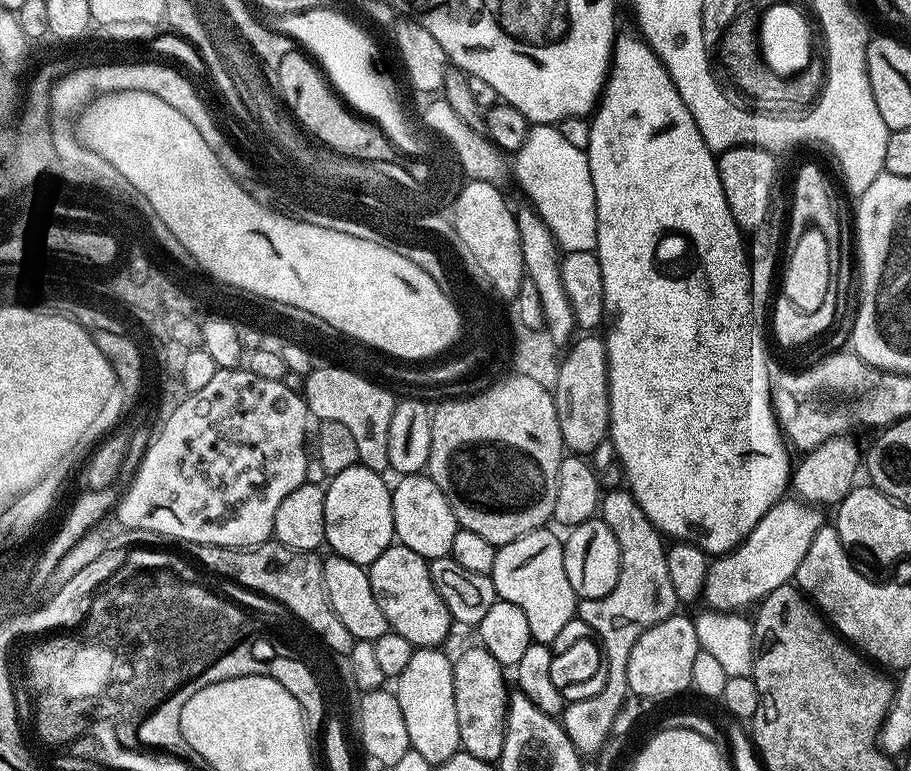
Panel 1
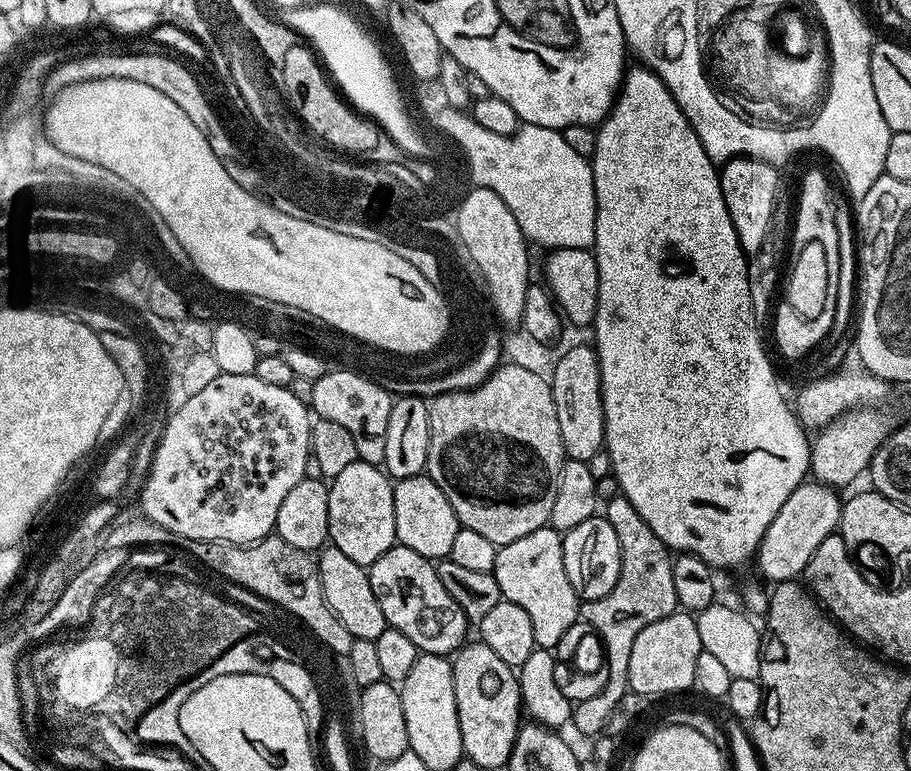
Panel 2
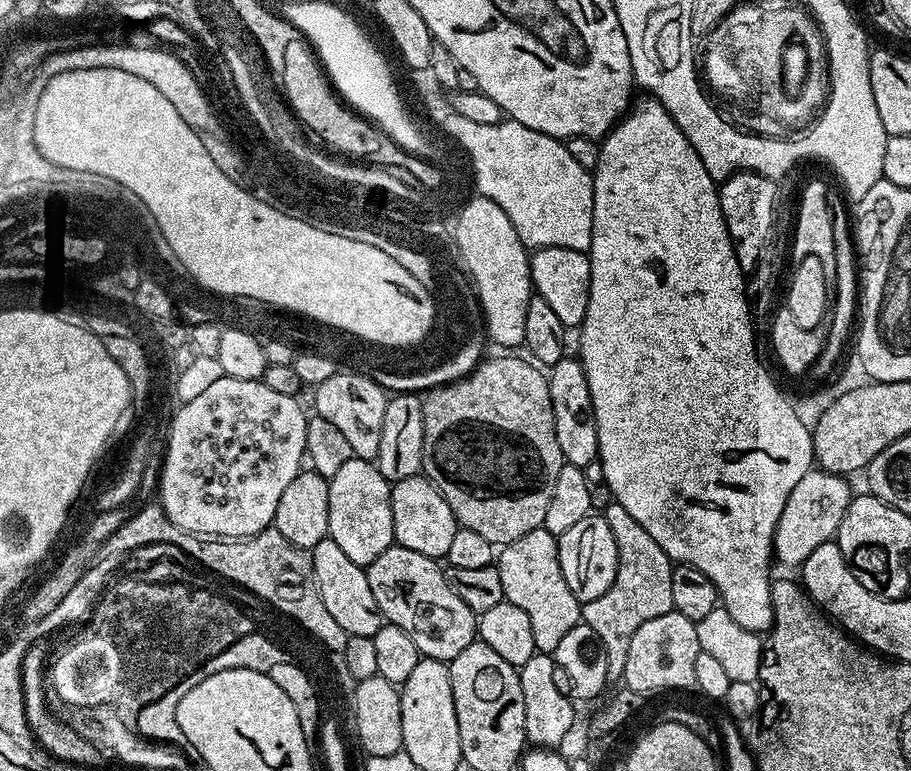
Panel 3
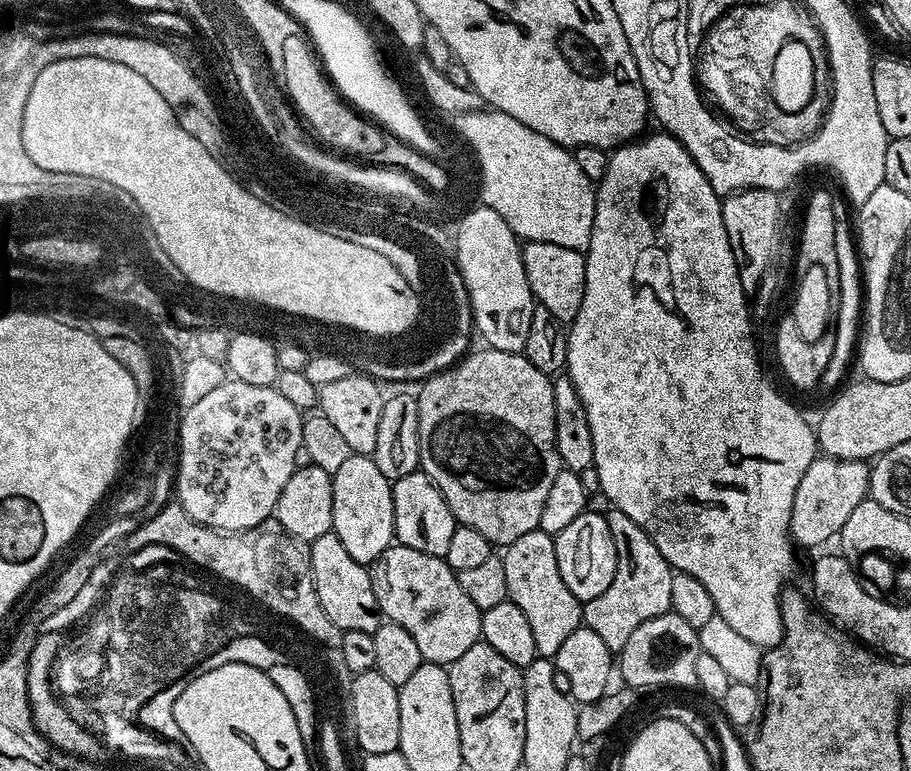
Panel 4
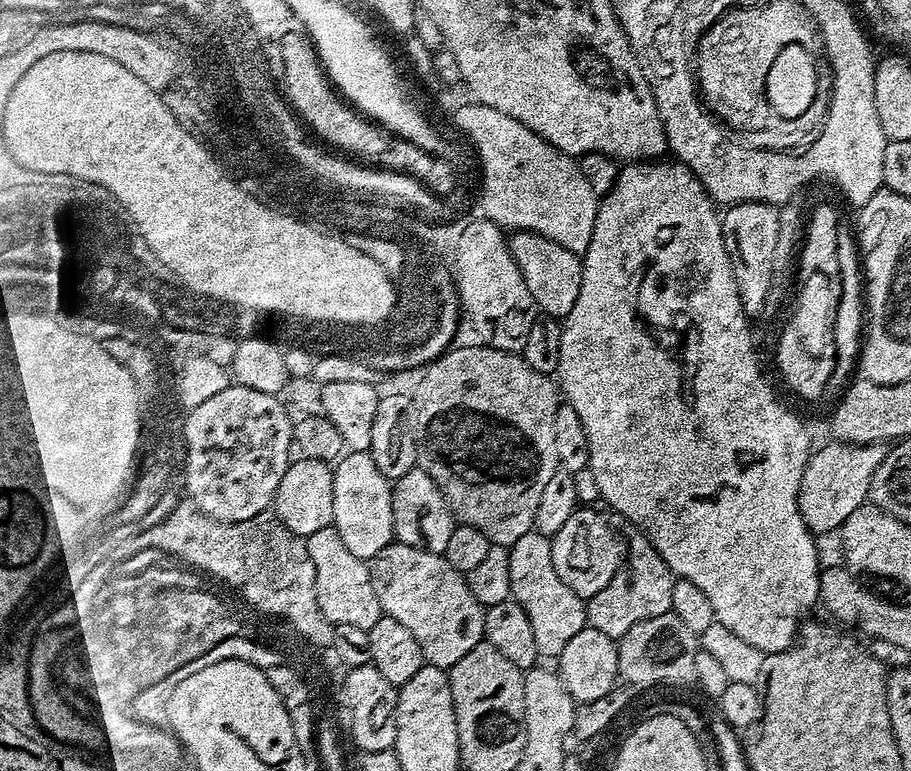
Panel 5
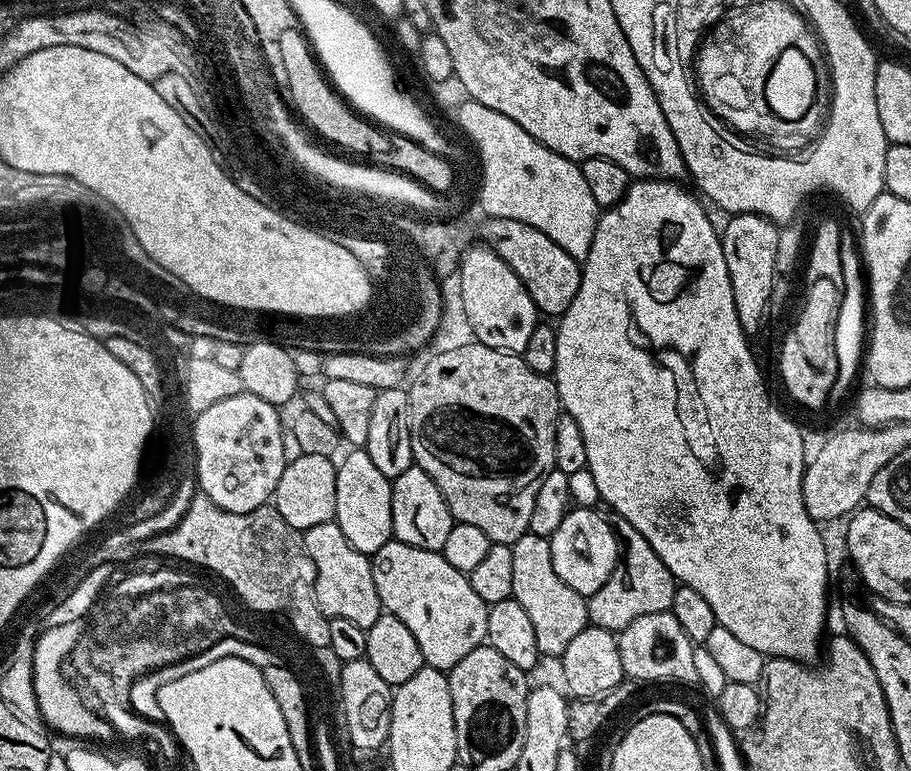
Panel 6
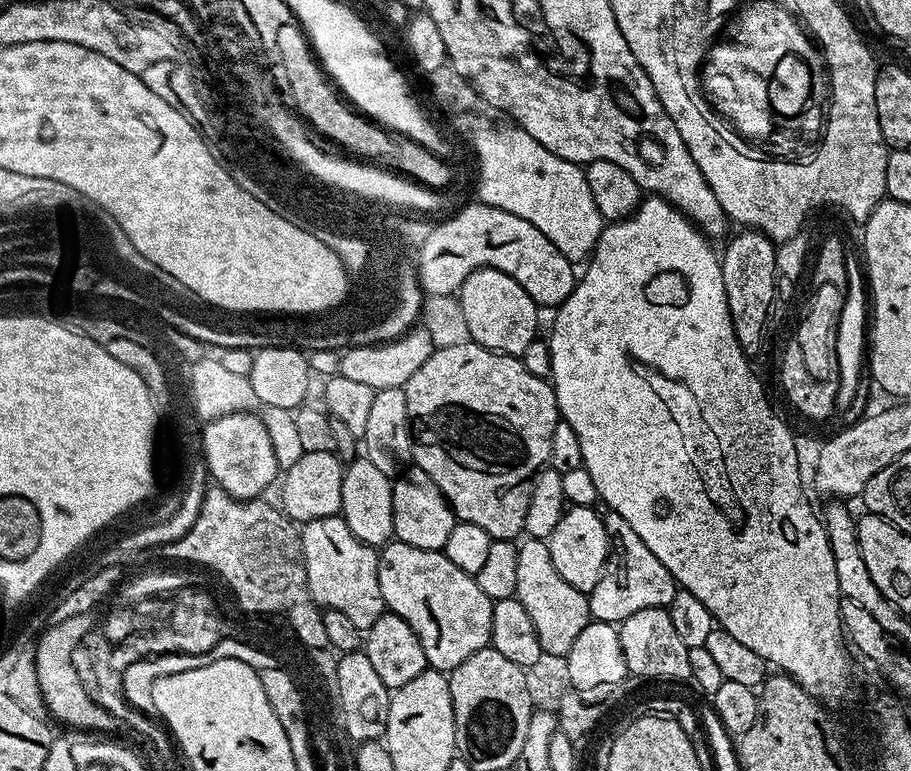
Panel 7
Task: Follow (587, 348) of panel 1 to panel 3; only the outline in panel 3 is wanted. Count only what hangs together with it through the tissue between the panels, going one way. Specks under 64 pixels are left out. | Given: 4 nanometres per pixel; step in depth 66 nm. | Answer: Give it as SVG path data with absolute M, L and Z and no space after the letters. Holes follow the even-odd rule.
M565 354L556 365L547 373L548 389L550 390L550 402L554 410L554 434L558 434L558 450L562 450L565 464L573 464L584 468L590 461L598 456L598 430L594 422L594 406L590 402L590 386L586 382L584 367L580 365L579 359Z

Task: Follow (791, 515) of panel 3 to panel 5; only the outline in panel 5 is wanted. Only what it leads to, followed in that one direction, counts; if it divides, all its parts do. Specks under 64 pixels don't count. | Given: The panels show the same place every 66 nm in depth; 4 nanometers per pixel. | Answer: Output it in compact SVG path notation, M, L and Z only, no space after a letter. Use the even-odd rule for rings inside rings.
M831 442L813 451L802 474L798 490L800 514L813 534L835 533L866 503L870 496L872 479L886 455L884 444L845 444Z

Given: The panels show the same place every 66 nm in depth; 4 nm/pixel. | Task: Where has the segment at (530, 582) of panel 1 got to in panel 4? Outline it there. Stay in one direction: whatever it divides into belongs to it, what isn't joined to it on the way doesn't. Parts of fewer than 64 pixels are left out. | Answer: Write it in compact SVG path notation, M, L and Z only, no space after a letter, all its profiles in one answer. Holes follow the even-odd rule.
M542 531L522 534L518 542L505 547L502 552L504 569L506 570L506 590L508 599L526 614L526 619L530 621L530 631L534 634L534 646L536 655L540 658L554 658L558 650L562 650L562 642L574 634L576 628L582 624L582 602L574 594L570 594L570 586L562 582L562 570L558 570L558 554L556 553L556 542L554 537Z

